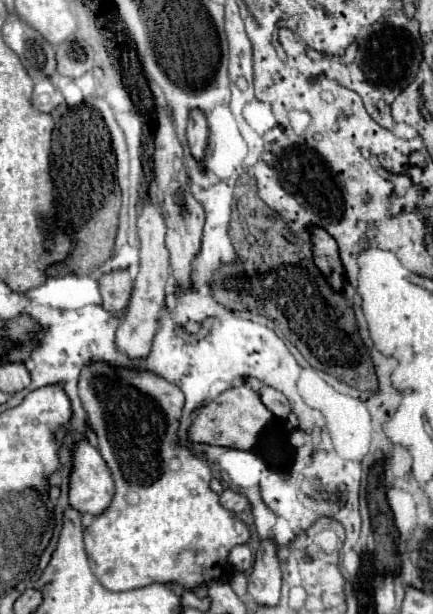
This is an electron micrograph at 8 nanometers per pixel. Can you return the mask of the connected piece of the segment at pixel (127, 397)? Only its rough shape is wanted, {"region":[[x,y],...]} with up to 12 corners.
{"region":[[91,362],[115,480],[85,550],[111,592],[231,574],[251,540],[179,444],[185,396]]}

